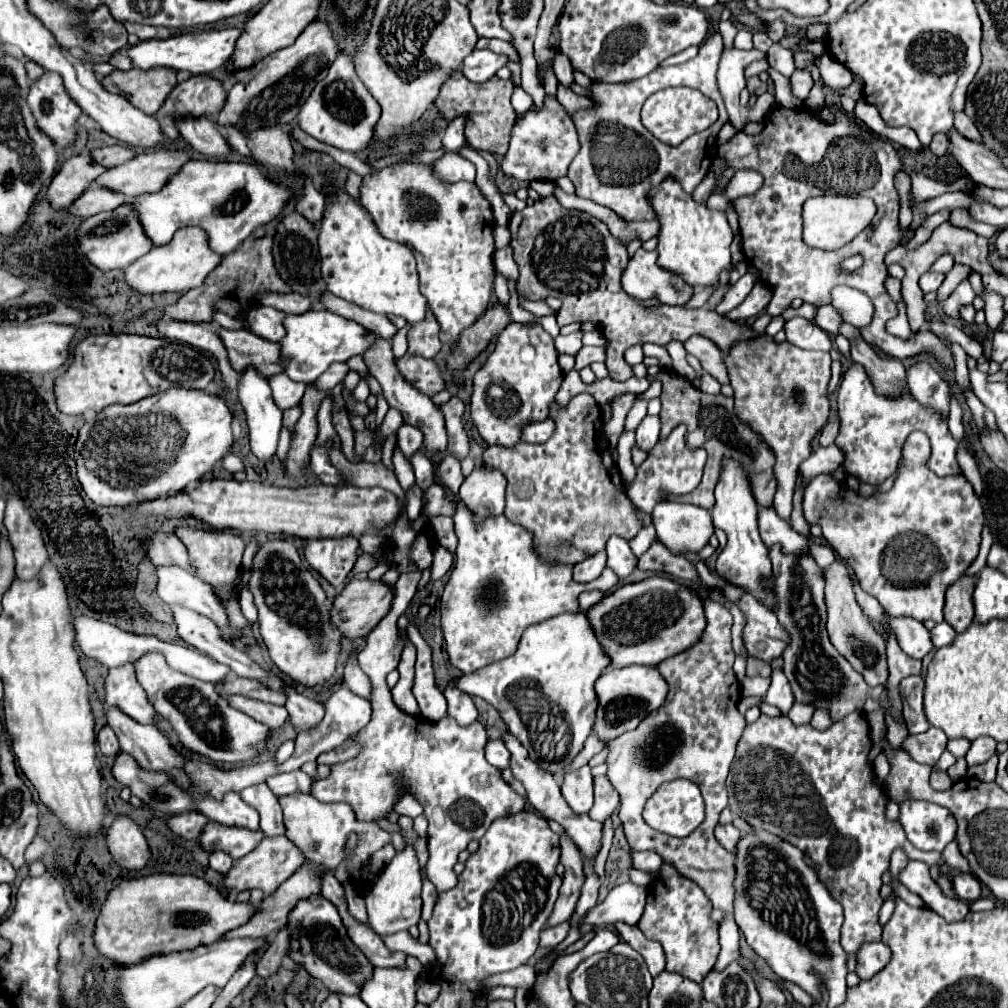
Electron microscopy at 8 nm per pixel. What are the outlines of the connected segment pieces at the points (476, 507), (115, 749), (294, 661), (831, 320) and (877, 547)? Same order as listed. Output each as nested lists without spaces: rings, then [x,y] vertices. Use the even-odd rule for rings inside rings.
[[[476,468],[462,484],[460,498],[472,508],[474,518],[480,522],[486,516],[504,512],[506,478],[496,468]]]
[[[104,726],[100,732],[98,732],[98,748],[106,754],[106,756],[116,756],[120,752],[120,746],[118,746],[118,738],[114,734],[114,730],[110,726]]]
[[[280,540],[260,544],[252,566],[250,590],[258,606],[260,634],[270,650],[272,662],[286,678],[302,684],[304,688],[328,682],[336,670],[342,650],[342,634],[332,626],[326,594],[296,546]]]
[[[820,306],[818,314],[816,314],[816,324],[826,330],[830,336],[838,336],[840,334],[840,326],[842,326],[844,318],[840,314],[840,310],[836,310],[834,306]]]
[[[912,432],[904,444],[898,478],[888,492],[880,492],[868,498],[860,498],[858,492],[832,480],[832,476],[816,476],[804,490],[804,516],[810,524],[822,526],[824,538],[836,550],[836,554],[852,568],[860,586],[874,596],[880,606],[892,616],[912,616],[920,622],[942,622],[944,594],[950,584],[964,576],[964,570],[978,556],[980,532],[984,524],[984,512],[976,498],[972,484],[960,476],[934,476],[928,468],[930,442],[924,432]]]

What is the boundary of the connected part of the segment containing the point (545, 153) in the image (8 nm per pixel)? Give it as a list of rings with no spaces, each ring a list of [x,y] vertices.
[[[546,96],[544,108],[540,112],[530,108],[526,116],[516,120],[510,148],[502,160],[502,170],[506,176],[514,176],[516,180],[522,180],[522,182],[554,180],[568,172],[568,166],[578,154],[578,150],[580,150],[580,142],[578,142],[574,122],[568,118],[568,114],[558,104],[556,98]]]

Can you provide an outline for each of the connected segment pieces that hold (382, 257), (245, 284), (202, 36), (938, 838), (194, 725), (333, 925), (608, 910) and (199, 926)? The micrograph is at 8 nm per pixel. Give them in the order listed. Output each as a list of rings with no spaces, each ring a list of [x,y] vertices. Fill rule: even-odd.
[[[338,192],[334,202],[324,210],[318,246],[322,256],[322,276],[334,296],[378,314],[402,316],[408,324],[418,324],[426,318],[430,308],[418,288],[412,250],[382,238],[370,214],[346,192]]]
[[[272,236],[244,240],[236,252],[222,258],[222,264],[214,268],[214,272],[210,272],[210,276],[206,278],[202,286],[188,290],[186,294],[178,298],[178,302],[164,306],[164,314],[174,320],[184,320],[184,322],[212,322],[214,310],[222,310],[228,316],[238,316],[252,304],[250,298],[254,298],[260,290],[288,292],[290,288],[282,284],[282,278],[278,276],[274,268],[272,246],[274,246]]]
[[[220,28],[220,30],[208,30],[208,32],[188,32],[188,34],[180,34],[180,36],[172,36],[168,40],[146,40],[146,42],[138,42],[136,46],[128,48],[128,56],[132,58],[136,68],[142,70],[150,70],[154,66],[168,66],[168,68],[176,68],[176,70],[188,70],[192,74],[210,74],[222,66],[228,64],[228,60],[234,54],[238,36],[242,34],[242,28]]]
[[[904,800],[900,802],[900,816],[906,838],[924,852],[942,852],[944,846],[956,836],[956,820],[950,810],[926,802],[926,800]]]
[[[144,654],[134,662],[136,678],[148,694],[148,700],[156,708],[158,716],[168,720],[178,732],[180,742],[196,754],[202,754],[214,762],[250,762],[256,758],[256,750],[250,748],[272,734],[270,728],[258,724],[248,714],[232,708],[214,692],[214,684],[186,676],[172,670],[162,654]]]
[[[312,896],[310,900],[298,902],[290,914],[290,928],[294,932],[290,958],[302,964],[314,978],[322,980],[330,992],[358,996],[362,984],[370,980],[374,966],[348,938],[334,904],[322,896]]]
[[[624,882],[612,888],[602,904],[596,904],[590,912],[586,912],[582,924],[602,926],[602,924],[614,924],[618,920],[626,924],[638,924],[644,912],[646,894],[648,894],[646,888],[636,886],[634,882]]]
[[[152,874],[118,884],[106,898],[100,918],[96,922],[94,942],[102,956],[116,960],[124,966],[144,962],[152,956],[170,954],[176,950],[190,950],[202,944],[212,944],[224,938],[230,930],[246,924],[258,908],[250,902],[232,902],[222,896],[210,882],[198,876],[174,876],[174,874]]]

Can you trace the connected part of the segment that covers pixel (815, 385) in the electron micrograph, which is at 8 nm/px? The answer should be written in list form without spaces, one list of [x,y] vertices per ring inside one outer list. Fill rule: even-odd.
[[[760,334],[750,340],[742,340],[732,344],[728,352],[724,352],[724,364],[728,368],[730,376],[730,386],[734,388],[734,412],[742,420],[742,424],[750,426],[754,432],[758,432],[770,450],[776,456],[774,464],[774,476],[778,482],[776,494],[774,494],[774,510],[778,516],[784,520],[790,520],[792,512],[792,496],[796,488],[796,478],[798,478],[798,468],[800,464],[810,456],[812,452],[812,440],[816,434],[822,430],[822,426],[828,420],[830,412],[830,402],[828,402],[828,382],[830,382],[830,354],[828,352],[806,352],[794,344],[786,342],[776,342],[768,334]]]

